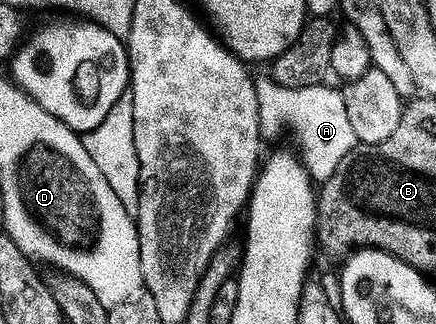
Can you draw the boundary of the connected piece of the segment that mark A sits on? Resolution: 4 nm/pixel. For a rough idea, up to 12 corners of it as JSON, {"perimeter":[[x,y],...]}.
{"perimeter":[[255,78],[258,137],[291,127],[319,184],[358,143],[342,91]]}

